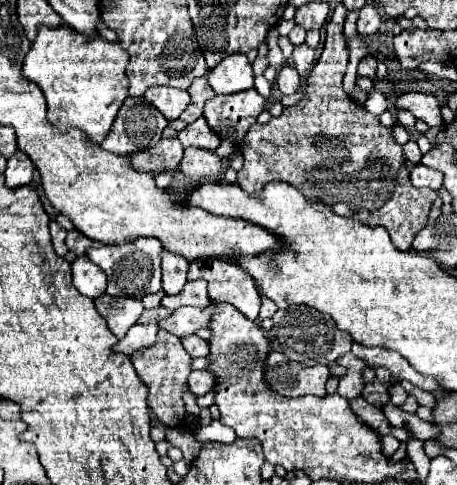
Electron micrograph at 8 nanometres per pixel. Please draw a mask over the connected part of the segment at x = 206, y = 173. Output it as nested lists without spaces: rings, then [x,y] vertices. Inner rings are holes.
[[[186,148],[184,158],[180,162],[180,170],[190,182],[198,182],[198,184],[206,180],[214,182],[222,178],[220,158],[214,152],[202,148]]]

